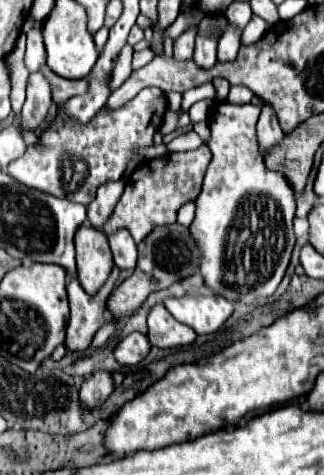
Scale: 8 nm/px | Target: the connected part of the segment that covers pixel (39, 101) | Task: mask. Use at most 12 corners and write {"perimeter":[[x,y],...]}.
{"perimeter":[[31,73],[21,113],[23,131],[41,129],[53,103],[51,85]]}

